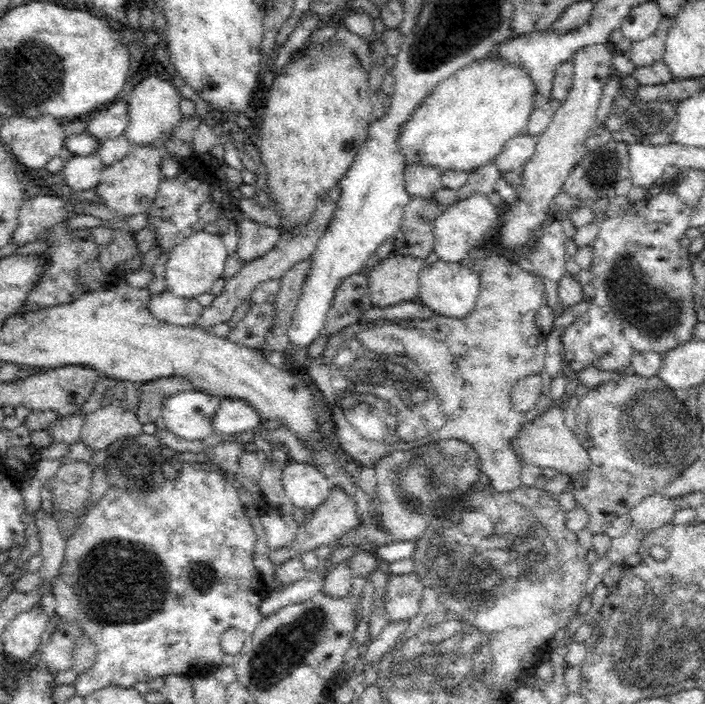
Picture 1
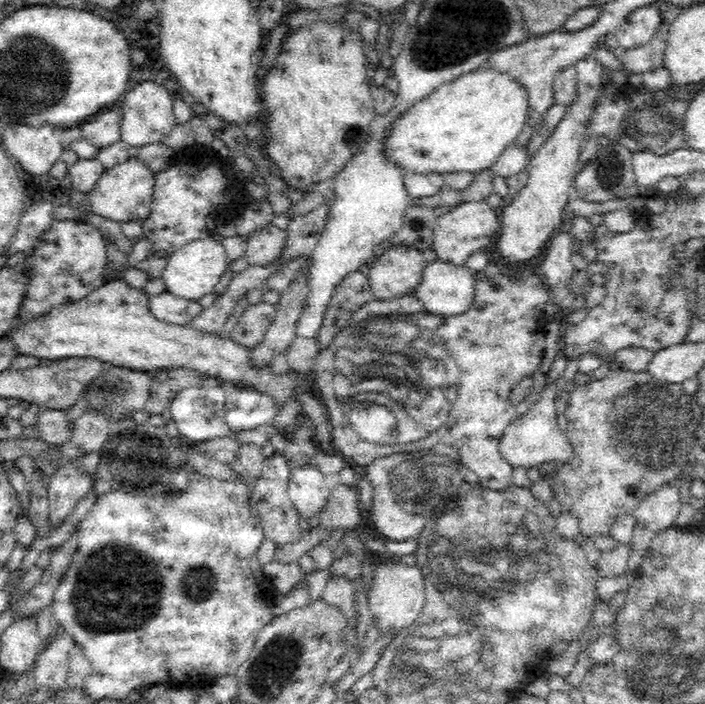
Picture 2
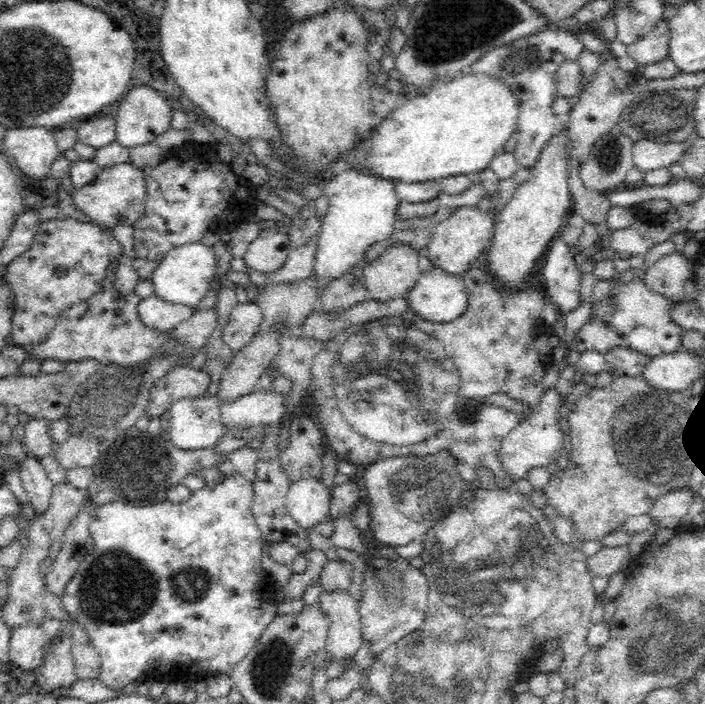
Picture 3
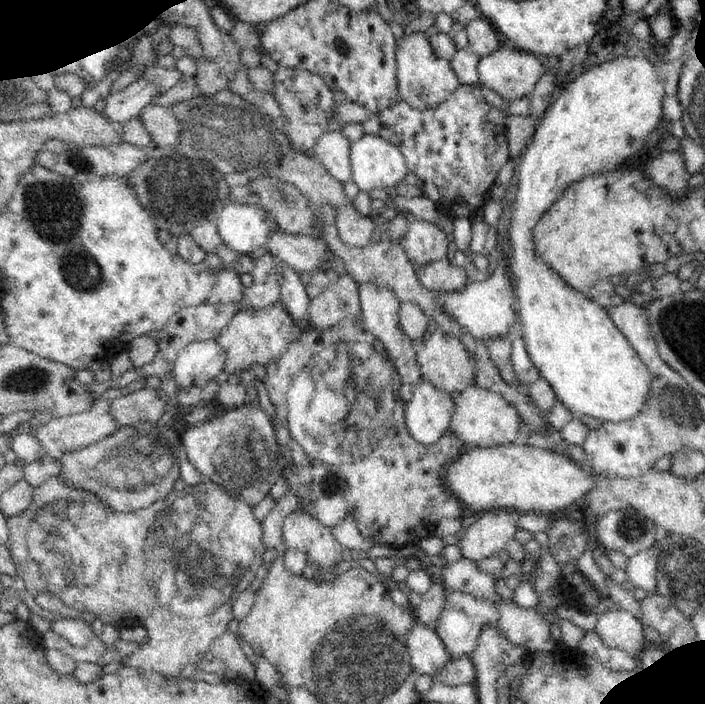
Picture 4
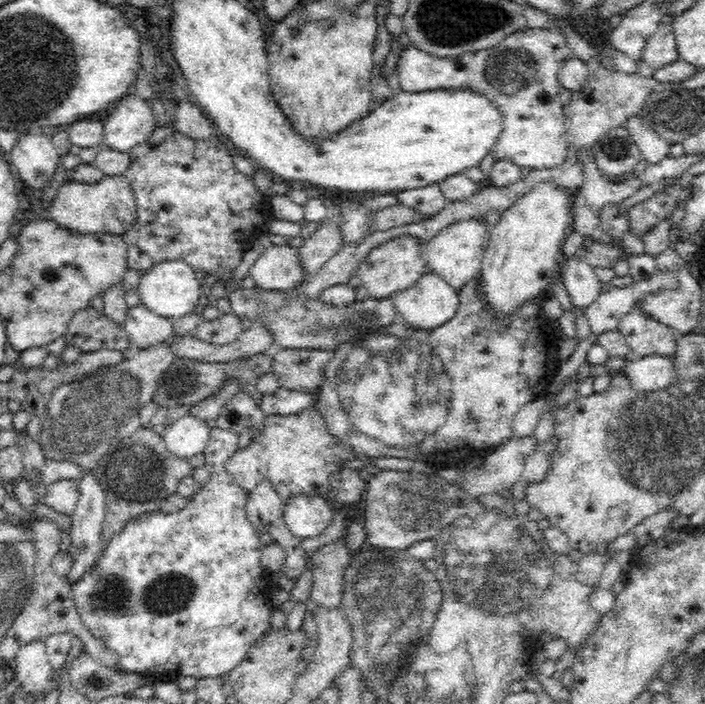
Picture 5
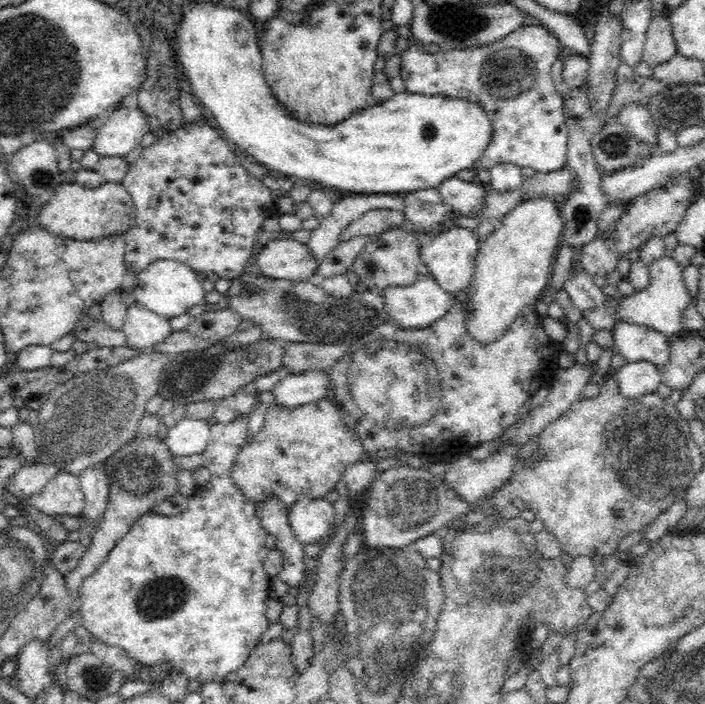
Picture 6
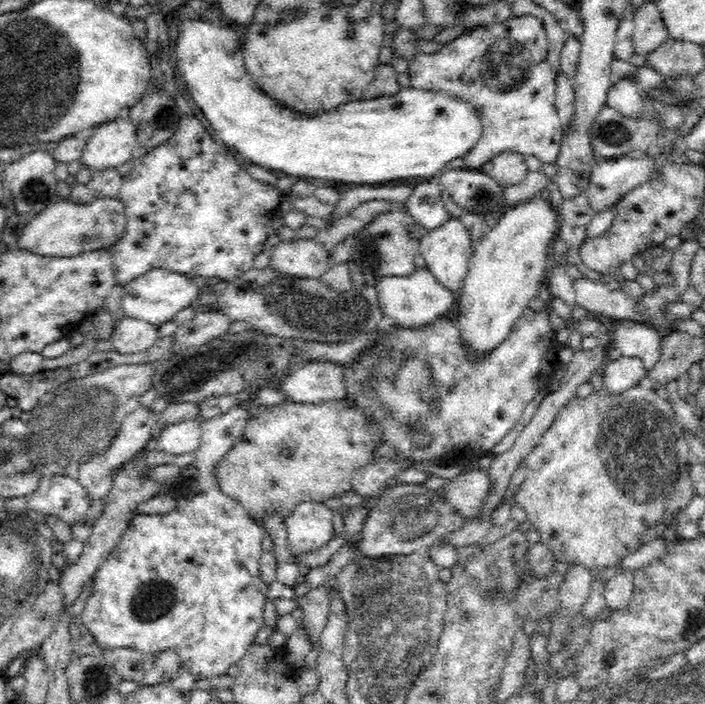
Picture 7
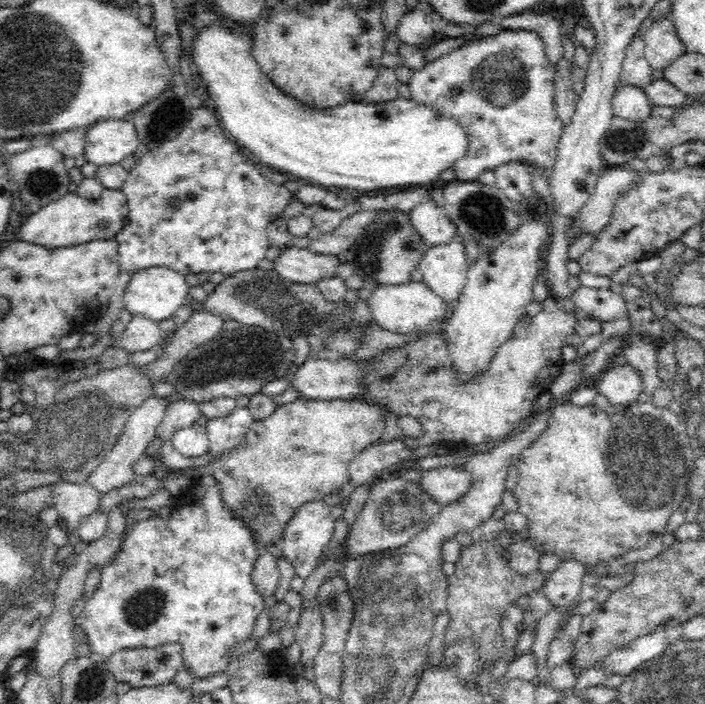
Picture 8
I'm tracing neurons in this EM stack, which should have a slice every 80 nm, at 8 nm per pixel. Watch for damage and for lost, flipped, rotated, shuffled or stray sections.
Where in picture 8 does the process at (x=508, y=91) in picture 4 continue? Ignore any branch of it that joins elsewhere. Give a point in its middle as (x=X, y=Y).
(x=108, y=141)

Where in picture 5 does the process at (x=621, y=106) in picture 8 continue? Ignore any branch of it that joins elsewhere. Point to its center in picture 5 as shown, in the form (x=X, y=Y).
(x=655, y=150)

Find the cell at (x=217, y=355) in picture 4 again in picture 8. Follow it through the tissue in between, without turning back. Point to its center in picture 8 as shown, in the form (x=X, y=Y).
(x=312, y=528)

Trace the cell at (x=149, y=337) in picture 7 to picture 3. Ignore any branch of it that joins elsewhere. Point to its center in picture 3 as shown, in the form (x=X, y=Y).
(x=156, y=313)

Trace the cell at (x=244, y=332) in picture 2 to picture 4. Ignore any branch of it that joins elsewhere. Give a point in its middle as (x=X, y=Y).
(x=353, y=228)

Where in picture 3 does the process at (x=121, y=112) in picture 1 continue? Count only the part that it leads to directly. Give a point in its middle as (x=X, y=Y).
(x=102, y=131)

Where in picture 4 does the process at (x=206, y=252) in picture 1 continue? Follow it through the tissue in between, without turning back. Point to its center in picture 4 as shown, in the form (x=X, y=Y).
(x=374, y=164)

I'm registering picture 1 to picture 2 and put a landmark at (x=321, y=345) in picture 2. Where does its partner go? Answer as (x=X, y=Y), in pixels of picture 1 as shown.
(x=317, y=347)

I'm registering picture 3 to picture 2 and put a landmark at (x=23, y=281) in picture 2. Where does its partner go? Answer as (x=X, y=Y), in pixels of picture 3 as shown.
(x=20, y=283)

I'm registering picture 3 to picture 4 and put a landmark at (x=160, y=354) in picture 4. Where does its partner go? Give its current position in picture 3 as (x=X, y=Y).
(x=288, y=542)

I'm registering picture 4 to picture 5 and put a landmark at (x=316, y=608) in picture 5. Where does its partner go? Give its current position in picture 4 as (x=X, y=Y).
(x=97, y=404)

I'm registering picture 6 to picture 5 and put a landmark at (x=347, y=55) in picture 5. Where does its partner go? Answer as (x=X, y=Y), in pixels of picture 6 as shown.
(x=347, y=56)

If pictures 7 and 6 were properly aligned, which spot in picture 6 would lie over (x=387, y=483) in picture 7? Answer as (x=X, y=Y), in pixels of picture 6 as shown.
(x=379, y=473)

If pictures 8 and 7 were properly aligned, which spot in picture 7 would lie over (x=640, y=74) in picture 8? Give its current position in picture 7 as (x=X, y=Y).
(x=629, y=60)

